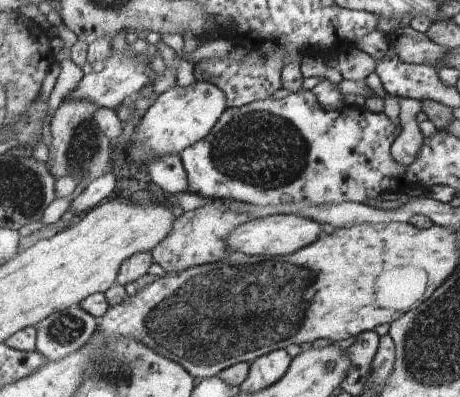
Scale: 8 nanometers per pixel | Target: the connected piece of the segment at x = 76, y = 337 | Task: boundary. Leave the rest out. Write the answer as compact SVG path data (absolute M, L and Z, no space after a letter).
M81 306L54 313L35 327L37 349L48 361L62 360L87 345L98 325Z

